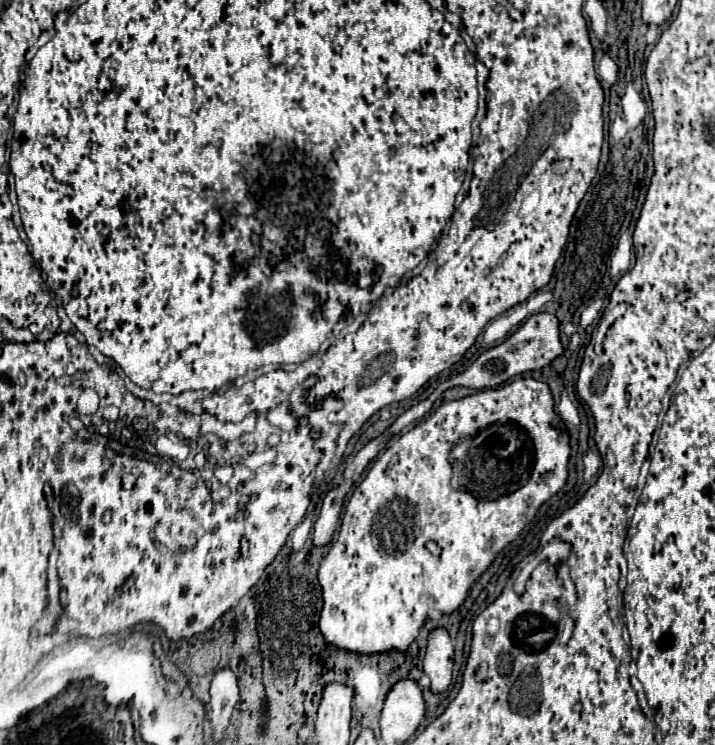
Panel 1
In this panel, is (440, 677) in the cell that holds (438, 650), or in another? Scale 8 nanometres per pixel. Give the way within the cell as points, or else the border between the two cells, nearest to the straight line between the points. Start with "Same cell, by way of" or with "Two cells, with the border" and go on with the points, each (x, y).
Same cell, by way of (442, 664)

